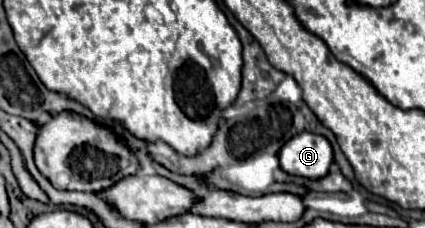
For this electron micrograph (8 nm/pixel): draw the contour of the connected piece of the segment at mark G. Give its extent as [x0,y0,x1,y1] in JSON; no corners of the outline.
[278,131,332,179]

